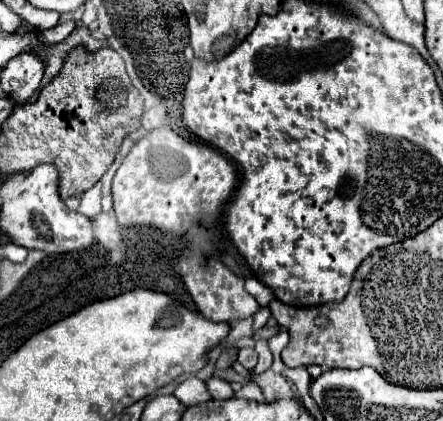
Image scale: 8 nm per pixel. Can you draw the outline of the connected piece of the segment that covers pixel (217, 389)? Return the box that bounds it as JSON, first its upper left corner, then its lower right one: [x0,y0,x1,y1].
[206,376,234,400]

